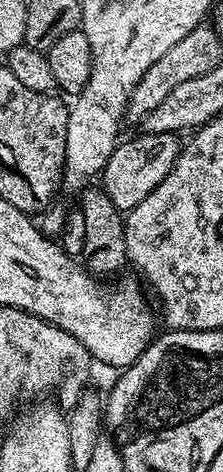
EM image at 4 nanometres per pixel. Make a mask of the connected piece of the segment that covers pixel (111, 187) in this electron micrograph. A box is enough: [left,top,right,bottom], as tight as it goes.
[100,132,180,214]

